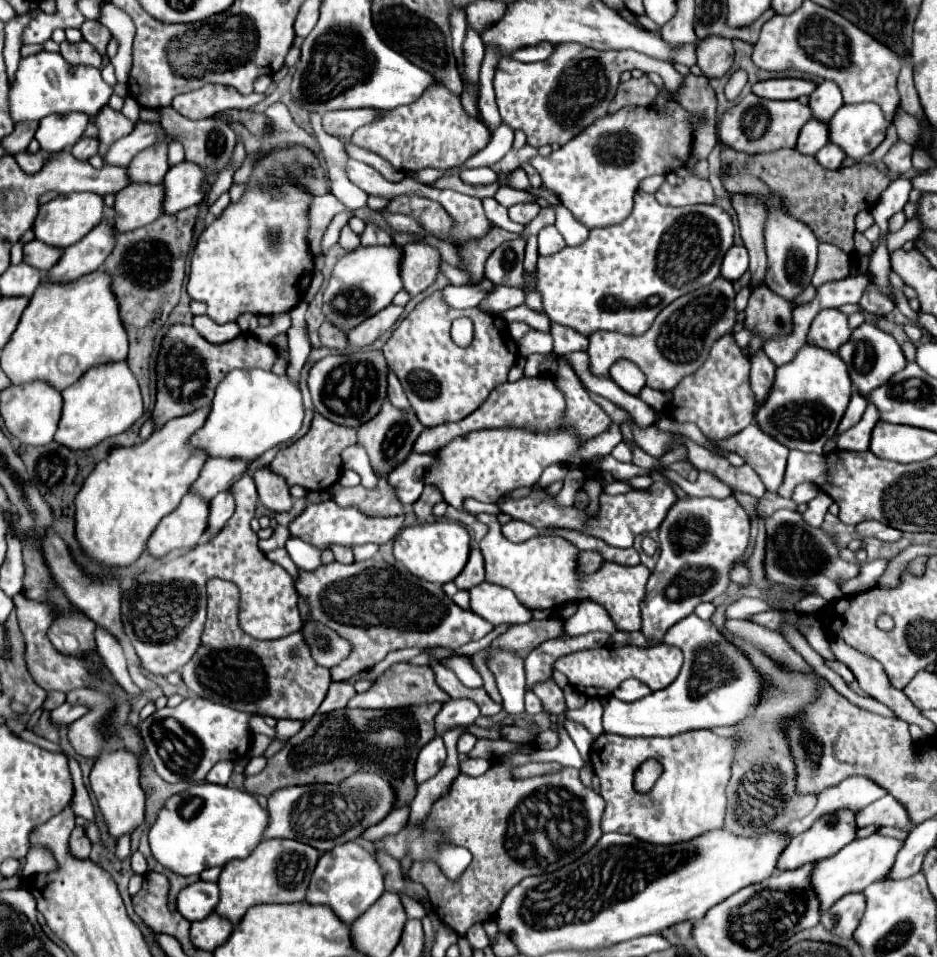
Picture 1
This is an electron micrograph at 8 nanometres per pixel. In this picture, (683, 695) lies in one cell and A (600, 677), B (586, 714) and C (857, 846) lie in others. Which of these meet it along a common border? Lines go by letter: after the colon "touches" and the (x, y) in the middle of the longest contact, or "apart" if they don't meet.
A: touches (680, 668)
B: touches (602, 715)
C: apart

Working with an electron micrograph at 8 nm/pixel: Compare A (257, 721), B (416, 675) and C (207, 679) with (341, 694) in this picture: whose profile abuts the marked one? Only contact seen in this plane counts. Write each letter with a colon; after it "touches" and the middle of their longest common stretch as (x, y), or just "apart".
A: apart
B: touches (350, 698)
C: touches (324, 697)

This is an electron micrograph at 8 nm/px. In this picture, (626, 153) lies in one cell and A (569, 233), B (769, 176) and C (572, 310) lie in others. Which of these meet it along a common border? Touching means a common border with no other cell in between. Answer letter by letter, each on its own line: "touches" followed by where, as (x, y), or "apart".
A: touches (574, 216)
B: apart
C: touches (623, 221)

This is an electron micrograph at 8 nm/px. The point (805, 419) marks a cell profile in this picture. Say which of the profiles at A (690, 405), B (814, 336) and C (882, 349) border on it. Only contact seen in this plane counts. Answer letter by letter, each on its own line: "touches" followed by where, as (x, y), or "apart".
A: touches (753, 414)
B: touches (821, 348)
C: touches (847, 370)

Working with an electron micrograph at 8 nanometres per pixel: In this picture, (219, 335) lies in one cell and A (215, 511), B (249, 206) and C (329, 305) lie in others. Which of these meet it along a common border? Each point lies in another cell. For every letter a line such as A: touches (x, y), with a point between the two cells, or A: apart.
A: apart
B: touches (217, 321)
C: apart

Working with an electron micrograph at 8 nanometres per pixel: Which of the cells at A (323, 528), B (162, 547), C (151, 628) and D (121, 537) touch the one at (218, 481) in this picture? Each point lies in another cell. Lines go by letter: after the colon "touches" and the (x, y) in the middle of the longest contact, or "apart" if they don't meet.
A: apart
B: touches (199, 496)
C: touches (236, 480)
D: touches (198, 475)

